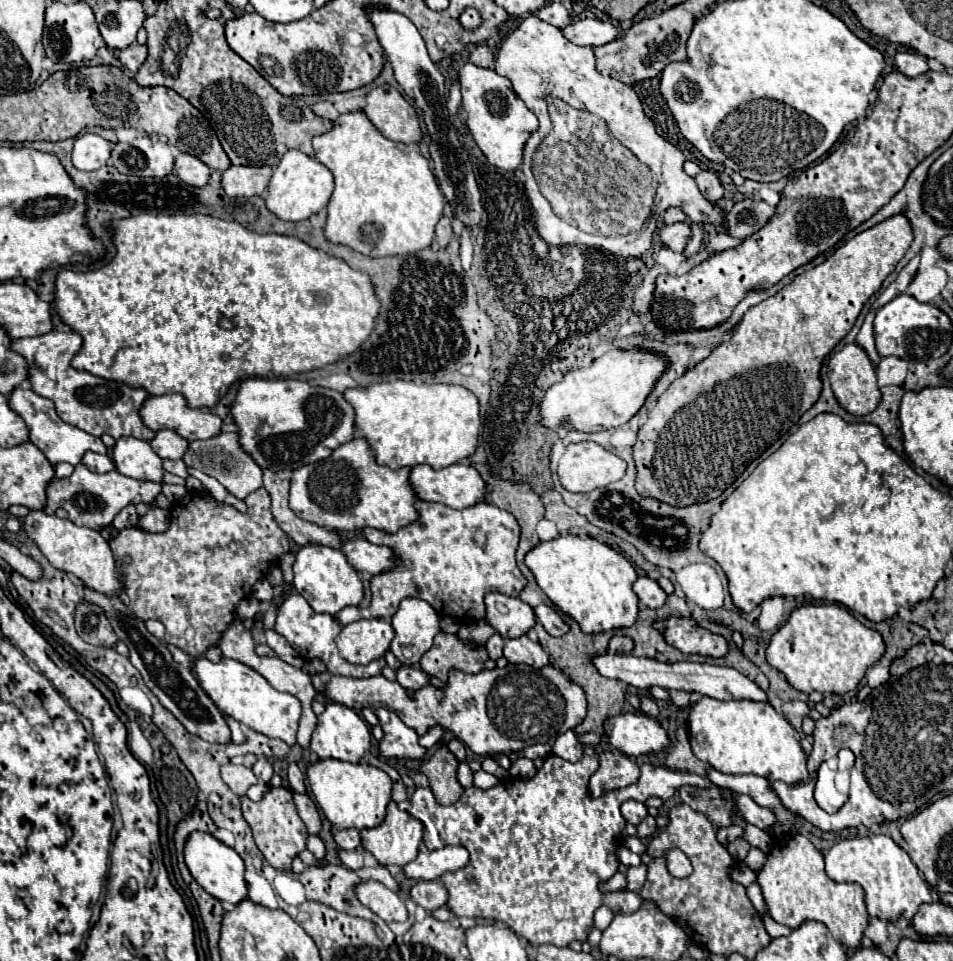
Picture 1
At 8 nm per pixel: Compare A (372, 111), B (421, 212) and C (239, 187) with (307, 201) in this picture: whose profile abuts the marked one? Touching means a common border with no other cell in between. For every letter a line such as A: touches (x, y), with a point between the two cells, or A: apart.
A: apart
B: touches (332, 178)
C: touches (268, 182)

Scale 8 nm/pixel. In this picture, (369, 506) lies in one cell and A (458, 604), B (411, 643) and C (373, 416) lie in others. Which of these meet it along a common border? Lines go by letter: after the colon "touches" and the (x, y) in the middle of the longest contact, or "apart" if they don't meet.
A: touches (400, 528)
B: apart
C: touches (376, 460)

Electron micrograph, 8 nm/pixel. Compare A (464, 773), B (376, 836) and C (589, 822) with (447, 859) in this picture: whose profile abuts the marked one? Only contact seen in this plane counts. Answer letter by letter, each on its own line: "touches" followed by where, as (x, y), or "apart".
A: apart
B: touches (413, 859)
C: touches (461, 867)

